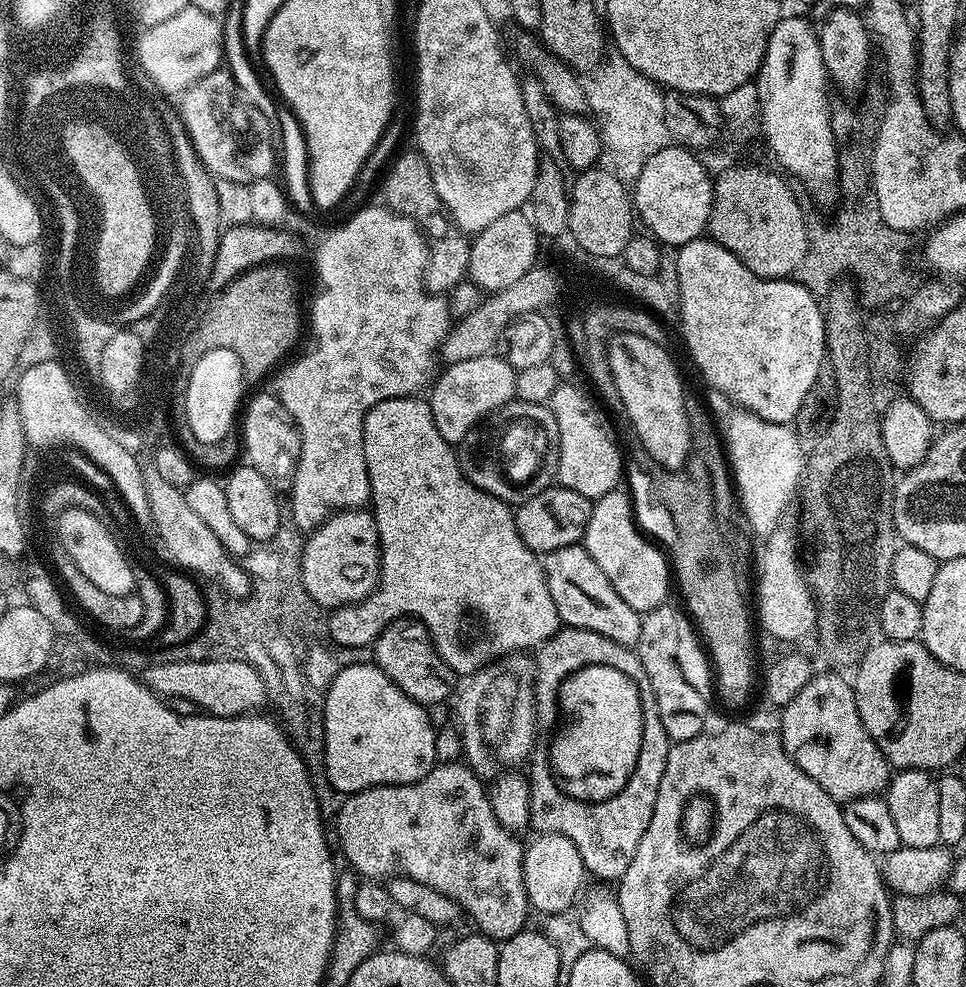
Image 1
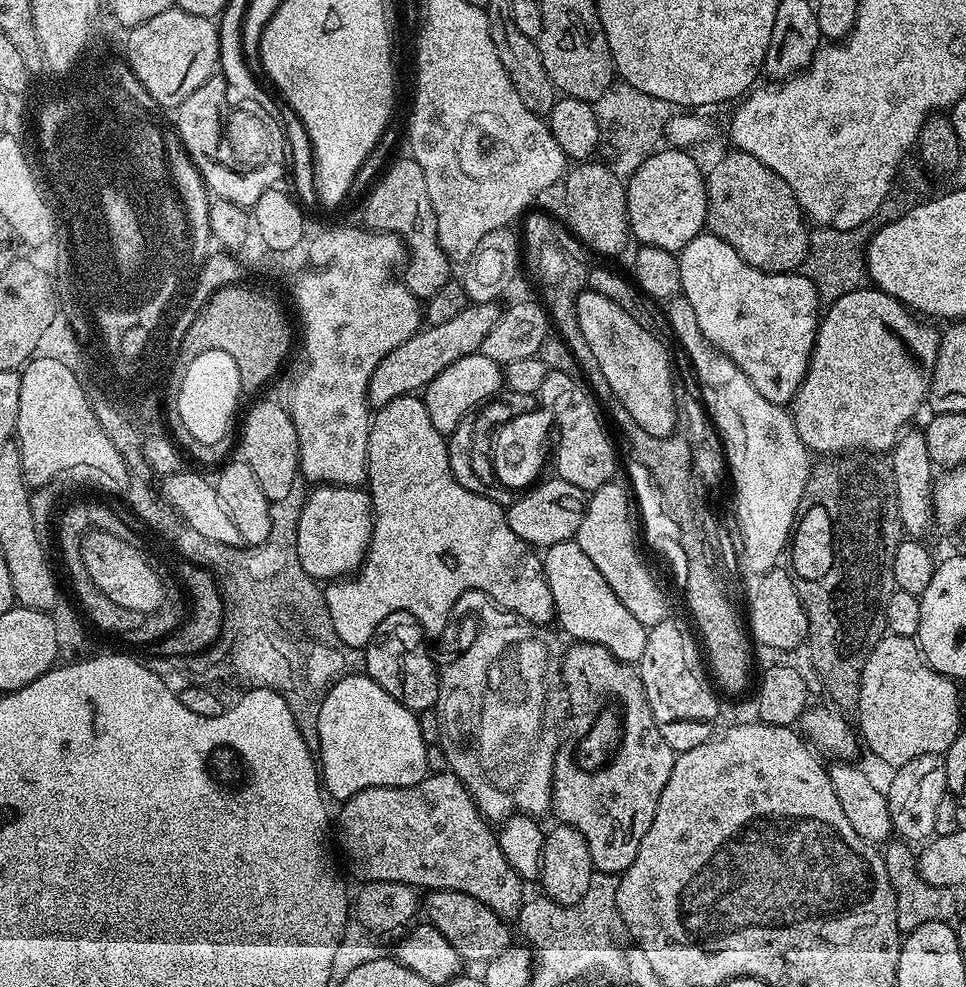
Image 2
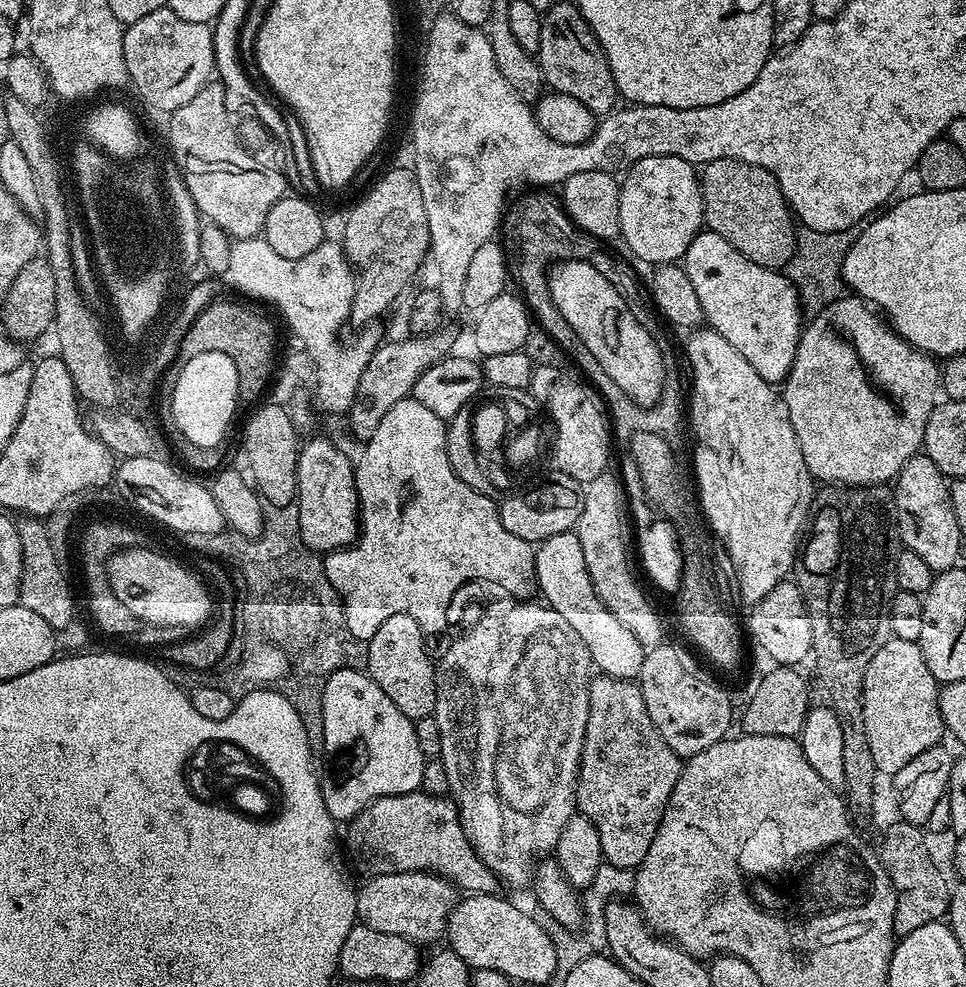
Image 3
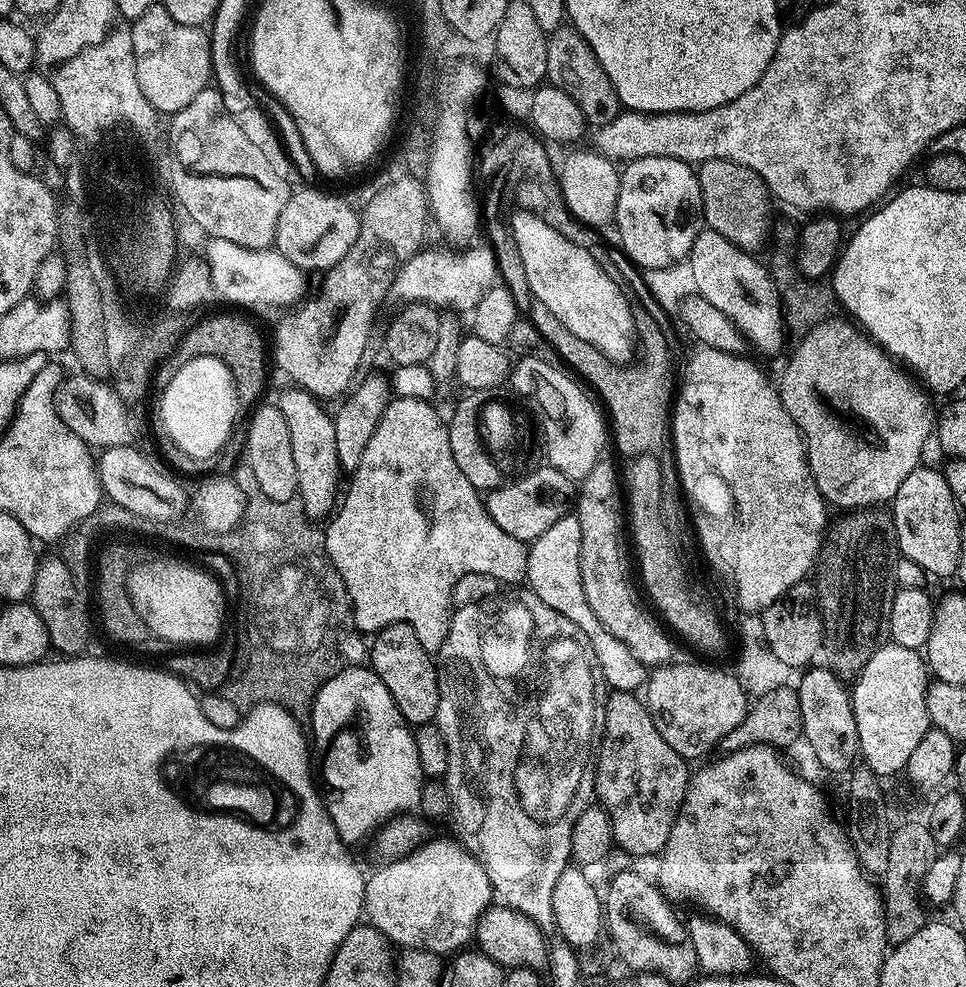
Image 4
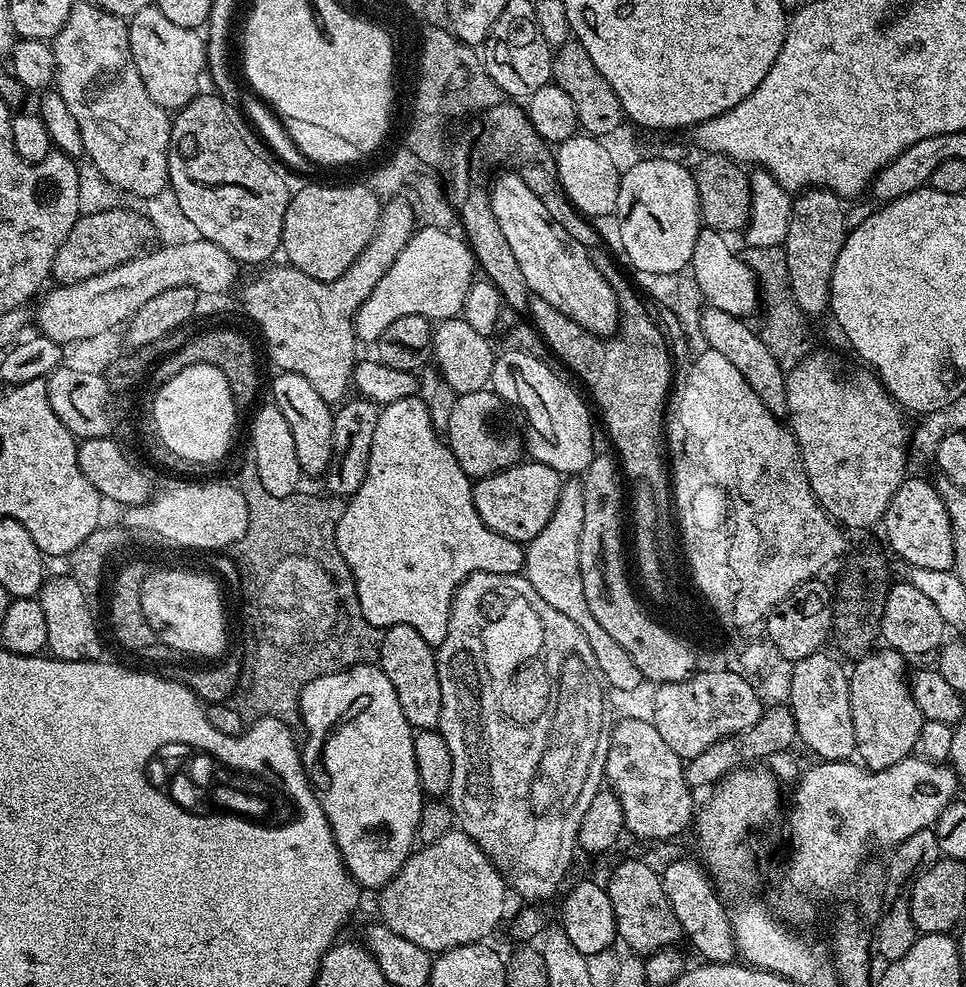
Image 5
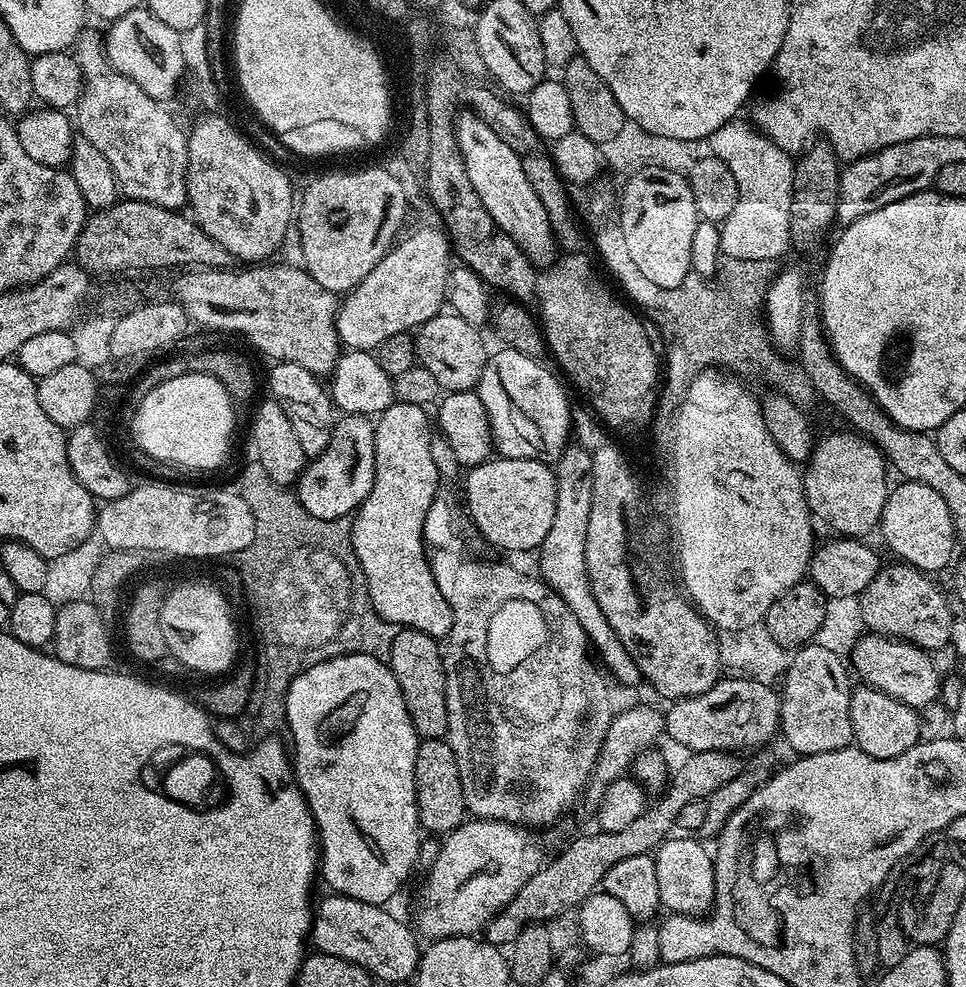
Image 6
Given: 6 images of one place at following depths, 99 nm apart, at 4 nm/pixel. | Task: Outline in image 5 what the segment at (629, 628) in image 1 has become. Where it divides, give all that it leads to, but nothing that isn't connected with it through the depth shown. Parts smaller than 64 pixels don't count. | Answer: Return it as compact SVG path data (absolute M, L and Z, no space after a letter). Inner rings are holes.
M568 478L560 485L558 502L554 506L554 514L550 514L550 522L542 526L542 530L533 540L527 541L524 548L523 575L528 577L530 586L538 590L544 601L550 602L558 614L566 614L582 634L586 634L586 642L590 642L590 650L594 650L594 659L598 661L598 670L602 670L602 678L609 689L617 688L620 692L632 692L639 684L645 683L642 670L634 663L634 658L602 630L602 626L590 614L590 605L586 603L586 593L582 590L582 570L578 566L578 546L582 538L582 521L586 519L586 494L584 481L580 478Z

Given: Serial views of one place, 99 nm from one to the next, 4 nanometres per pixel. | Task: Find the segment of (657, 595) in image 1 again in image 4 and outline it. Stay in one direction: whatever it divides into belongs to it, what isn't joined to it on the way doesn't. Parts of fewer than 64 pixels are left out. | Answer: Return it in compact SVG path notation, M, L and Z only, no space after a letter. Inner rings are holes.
M608 458L600 459L594 470L590 470L590 474L579 481L574 515L582 526L582 590L586 590L586 602L590 602L590 610L594 610L598 622L602 622L602 626L606 626L606 630L610 630L610 634L614 634L618 642L626 642L630 654L634 654L638 662L645 666L669 663L673 659L673 637L656 616L657 621L644 609L644 604L640 601L641 593L638 588L636 593L636 588L632 585L634 568L631 563L628 565L630 544L627 539L624 541L626 504L622 499L622 484L618 479L617 465L615 468Z

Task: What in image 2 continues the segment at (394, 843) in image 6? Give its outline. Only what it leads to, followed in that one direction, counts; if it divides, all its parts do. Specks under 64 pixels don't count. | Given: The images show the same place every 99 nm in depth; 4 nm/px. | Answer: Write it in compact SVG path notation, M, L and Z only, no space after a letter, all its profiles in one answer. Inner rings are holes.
M366 674L341 676L328 689L322 702L322 714L318 714L318 768L322 773L323 791L336 802L343 802L367 788L405 788L422 782L429 775L426 766L428 745L422 738L422 730L418 730L416 717L417 713L386 694L386 690Z

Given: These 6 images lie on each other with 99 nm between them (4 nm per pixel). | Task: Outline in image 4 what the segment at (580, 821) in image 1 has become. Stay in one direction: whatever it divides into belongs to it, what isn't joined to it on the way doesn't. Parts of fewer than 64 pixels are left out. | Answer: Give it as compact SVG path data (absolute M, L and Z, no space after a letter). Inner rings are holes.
M612 692L609 697L609 700L605 704L603 701L602 704L602 735L598 740L598 755L594 760L596 796L600 799L597 801L610 818L612 838L617 849L627 852L632 858L655 857L666 846L666 838L670 838L670 830L680 813L688 789L690 764L677 754L674 746L667 744L662 734L658 734L658 726L654 726L648 706L639 695L631 692Z

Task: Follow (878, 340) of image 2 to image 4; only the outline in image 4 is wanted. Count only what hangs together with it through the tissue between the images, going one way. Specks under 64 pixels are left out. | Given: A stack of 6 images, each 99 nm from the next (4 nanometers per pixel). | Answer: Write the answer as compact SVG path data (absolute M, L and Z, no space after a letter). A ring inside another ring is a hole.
M838 316L827 317L820 321L818 326L814 326L810 331L801 337L791 354L780 380L778 379L778 391L782 398L786 412L793 418L795 425L798 426L801 436L804 439L805 452L808 458L808 465L811 468L811 476L814 478L815 485L818 486L820 495L824 497L829 505L840 506L842 510L854 508L865 508L880 506L890 502L896 496L898 488L902 486L906 475L913 472L921 463L921 456L927 440L931 439L935 415L934 408L930 404L931 397L925 391L923 385L901 365L897 364L889 354L880 347L867 333L859 330L859 327L849 319L838 318Z

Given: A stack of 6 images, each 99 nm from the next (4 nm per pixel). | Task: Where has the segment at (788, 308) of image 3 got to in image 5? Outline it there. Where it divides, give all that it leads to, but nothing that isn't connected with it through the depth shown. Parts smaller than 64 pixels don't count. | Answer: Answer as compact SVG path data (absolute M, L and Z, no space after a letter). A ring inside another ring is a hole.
M701 227L694 242L694 254L690 265L691 279L700 287L700 295L711 307L726 310L741 318L751 317L760 302L760 290L756 275L750 270L743 255L738 254L727 244L725 237L712 228Z

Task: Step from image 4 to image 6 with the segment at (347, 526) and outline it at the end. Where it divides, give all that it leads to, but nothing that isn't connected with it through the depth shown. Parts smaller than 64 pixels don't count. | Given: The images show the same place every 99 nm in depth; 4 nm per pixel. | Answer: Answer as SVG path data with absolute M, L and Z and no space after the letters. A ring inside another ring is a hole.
M394 402L386 411L380 413L375 421L376 437L376 473L374 486L351 517L352 548L356 551L358 562L364 571L366 586L370 594L370 602L382 619L400 628L413 628L427 636L447 637L452 628L452 611L442 598L442 590L434 582L434 574L428 565L426 555L426 537L424 521L429 519L428 503L442 487L438 474L438 466L434 466L434 458L430 458L430 434L433 429L428 425L427 411L418 405Z

